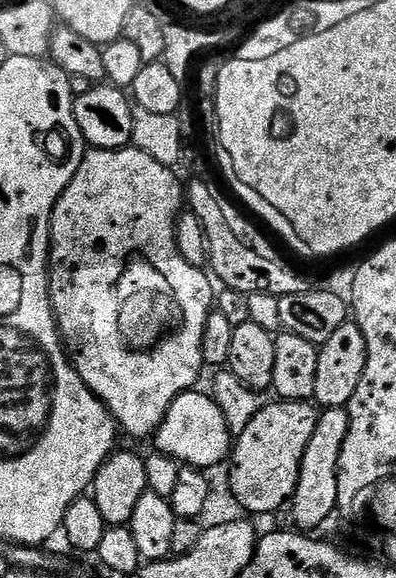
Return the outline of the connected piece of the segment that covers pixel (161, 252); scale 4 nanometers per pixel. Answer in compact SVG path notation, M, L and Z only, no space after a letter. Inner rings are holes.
M131 145L122 148L121 151L92 149L85 154L82 165L78 165L78 173L74 173L70 185L56 202L56 208L52 210L48 292L52 298L52 311L56 314L56 325L60 328L64 340L64 349L68 352L72 367L82 377L82 381L103 401L108 412L114 416L119 430L123 434L125 431L126 434L133 435L136 439L144 439L147 435L148 438L155 436L172 402L199 384L196 382L200 379L200 370L205 370L206 367L202 357L202 337L208 315L214 310L213 280L201 268L190 265L190 261L182 257L176 244L176 221L180 218L186 203L186 191L182 183L180 187L180 179L176 173L173 168L162 165L162 161L154 161L154 157L142 153Z

